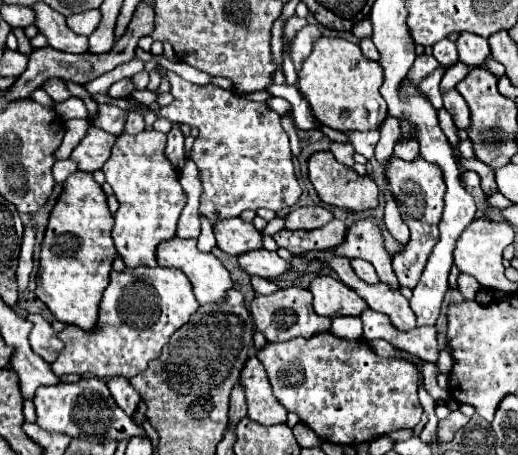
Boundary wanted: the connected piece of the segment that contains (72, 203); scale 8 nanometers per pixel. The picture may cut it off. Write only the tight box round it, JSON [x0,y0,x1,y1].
[35,170,117,330]

